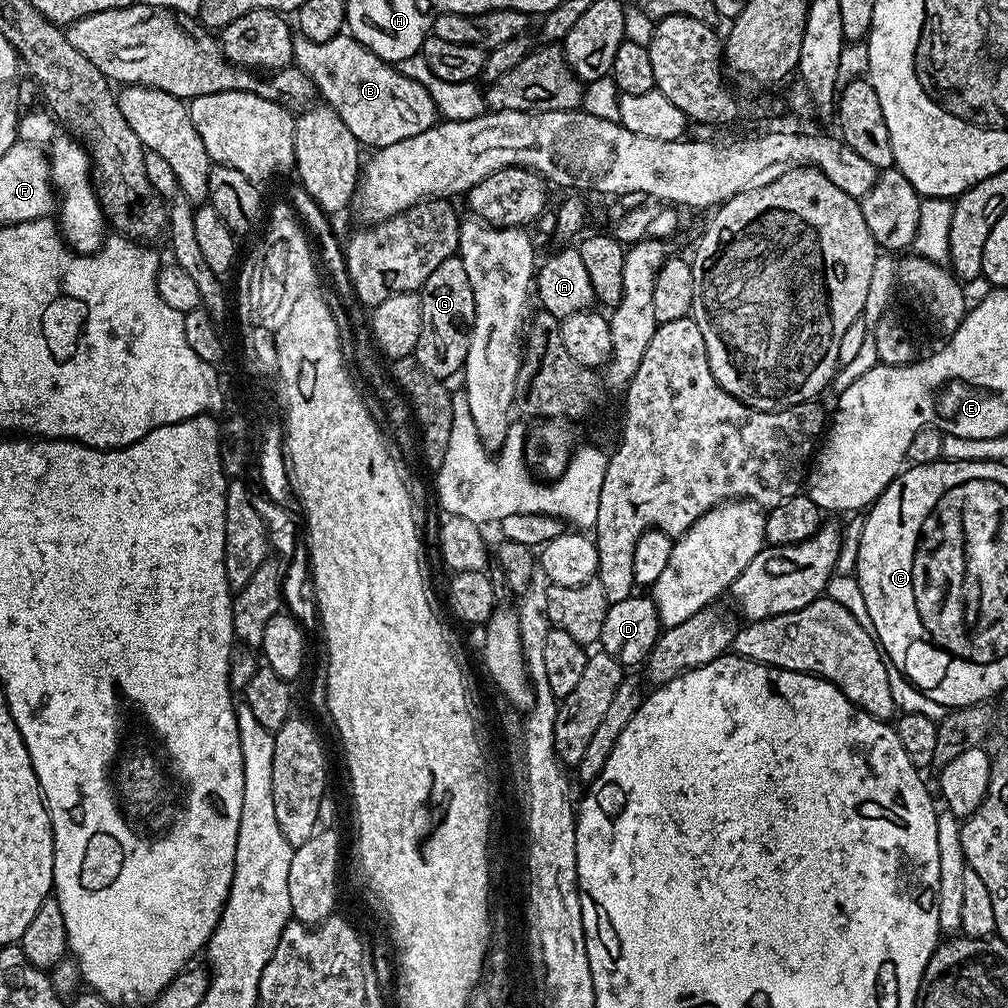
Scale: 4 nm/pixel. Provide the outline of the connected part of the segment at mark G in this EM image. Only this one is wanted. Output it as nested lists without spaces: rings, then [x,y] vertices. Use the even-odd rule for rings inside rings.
[[[459,255],[446,258],[434,269],[434,274],[426,278],[420,287],[420,313],[422,330],[418,334],[418,346],[414,353],[421,370],[436,380],[447,381],[463,369],[466,362],[466,350],[470,346],[470,334],[474,322],[474,290],[470,286],[470,277],[466,275],[466,266]]]

